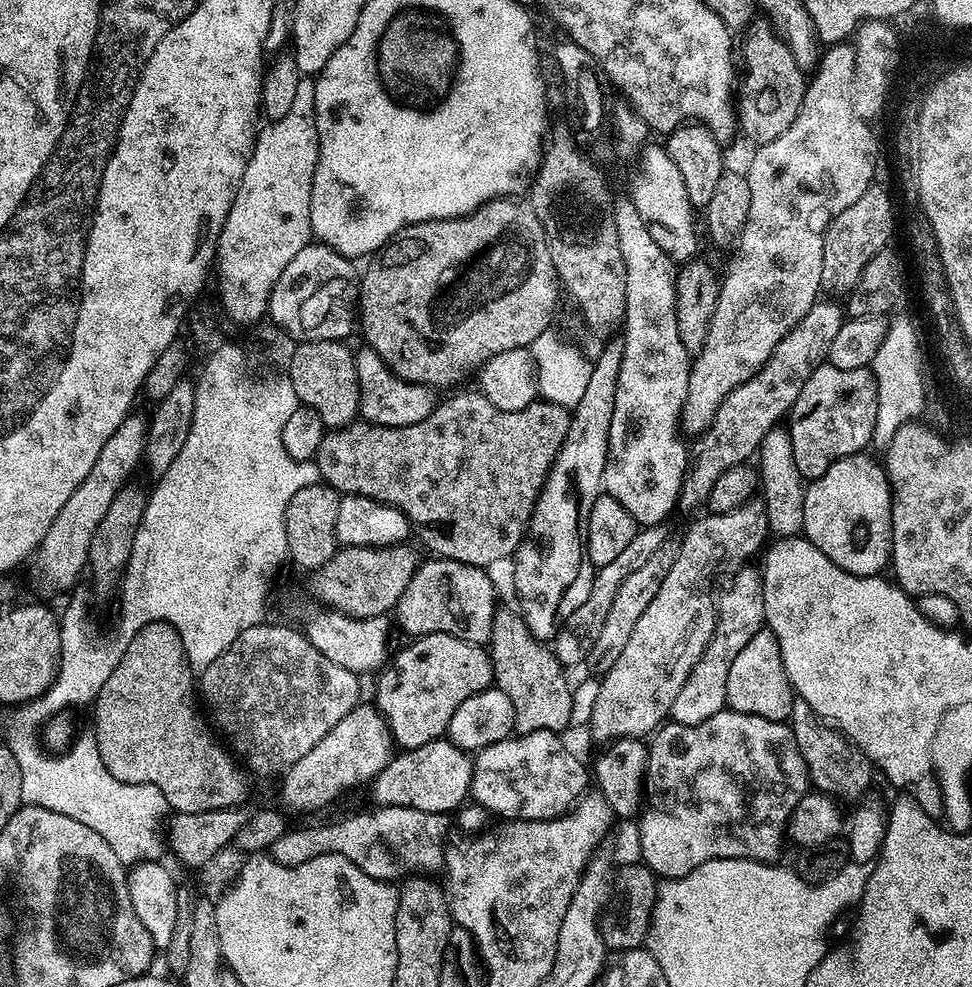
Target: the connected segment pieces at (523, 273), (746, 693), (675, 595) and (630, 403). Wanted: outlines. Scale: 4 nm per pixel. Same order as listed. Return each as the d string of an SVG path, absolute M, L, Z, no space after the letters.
M516 198L492 200L476 208L469 216L455 216L450 220L423 220L417 224L407 224L397 232L379 252L367 261L368 269L363 269L358 280L358 328L364 331L363 343L373 348L382 358L382 362L396 376L408 380L412 384L424 384L433 390L439 388L455 389L468 375L479 373L484 363L515 348L528 348L543 332L553 327L552 319L556 316L556 303L562 297L562 285L556 274L554 258L550 258L550 246L546 234L542 230L542 222L538 222L538 214L534 214L531 203L521 202Z
M762 630L746 642L745 648L730 662L730 678L726 678L727 707L734 712L754 714L767 720L787 721L792 715L794 693L782 662L782 650L778 638L772 632Z
M756 498L749 500L738 510L704 514L701 520L696 520L689 526L684 540L679 541L680 549L678 558L674 558L674 567L666 573L662 587L658 589L658 594L654 594L650 606L646 606L642 618L638 618L638 626L634 626L630 642L626 642L618 662L610 666L606 675L599 677L600 689L592 700L592 717L588 720L588 728L600 746L607 746L616 740L647 737L669 719L674 698L678 698L686 678L690 678L690 670L696 665L698 658L702 658L714 634L718 604L714 599L714 592L712 596L712 575L719 568L735 569L743 565L747 556L754 555L756 551L759 553L765 547L769 536L770 529L763 503Z
M631 199L615 201L614 222L618 226L618 246L626 266L626 314L622 325L626 350L622 354L622 370L618 374L618 390L614 394L614 418L610 418L603 491L613 496L637 525L651 526L664 524L667 516L677 511L684 473L690 467L689 453L684 453L684 446L676 437L676 432L681 431L680 411L686 402L690 354L686 346L682 346L682 338L678 338L677 265L664 253L662 246L650 238L650 225L642 218L642 214L638 214Z

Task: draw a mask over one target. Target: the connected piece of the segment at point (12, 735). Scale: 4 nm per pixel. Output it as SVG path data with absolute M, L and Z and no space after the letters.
M47 689L38 699L29 700L19 705L19 722L12 722L6 730L4 743L18 762L22 773L22 794L25 805L36 804L40 808L54 810L55 813L74 818L76 822L88 826L98 833L110 845L118 860L125 866L133 866L140 861L159 861L162 836L156 830L169 815L170 807L162 790L150 783L124 783L114 778L102 763L102 756L96 754L96 768L100 768L100 776L92 780L92 784L69 784L72 776L52 776L52 764L55 757L45 756L40 752L38 739L39 728L49 716L59 715L61 712L52 708L52 692Z

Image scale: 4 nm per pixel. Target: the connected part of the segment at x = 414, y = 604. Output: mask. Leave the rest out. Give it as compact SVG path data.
M428 558L417 567L410 586L402 590L402 598L398 598L394 609L394 620L396 616L412 638L441 632L471 644L487 645L492 639L492 623L498 607L496 588L488 574L473 564Z

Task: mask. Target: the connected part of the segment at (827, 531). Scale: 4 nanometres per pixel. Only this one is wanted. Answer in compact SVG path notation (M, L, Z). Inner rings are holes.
M857 454L855 456L847 456L846 458L838 458L838 462L834 462L830 466L830 470L826 470L826 474L822 474L822 478L811 481L804 489L804 531L803 535L814 546L818 546L822 550L822 554L826 554L826 558L830 558L842 570L846 570L855 576L879 576L885 569L889 567L892 559L892 489L888 486L888 474L884 470L883 463L879 459L871 460L868 454Z

